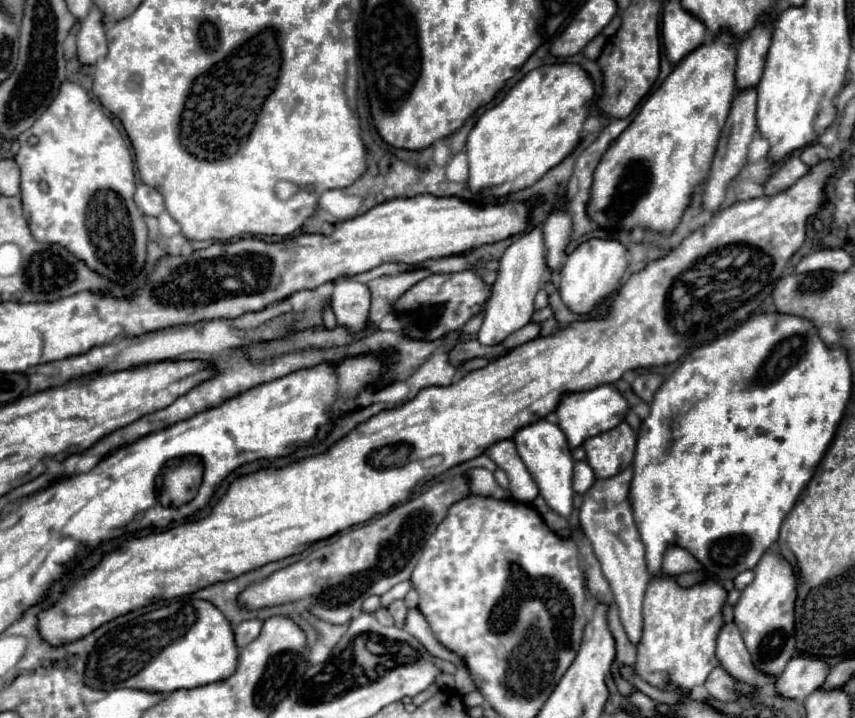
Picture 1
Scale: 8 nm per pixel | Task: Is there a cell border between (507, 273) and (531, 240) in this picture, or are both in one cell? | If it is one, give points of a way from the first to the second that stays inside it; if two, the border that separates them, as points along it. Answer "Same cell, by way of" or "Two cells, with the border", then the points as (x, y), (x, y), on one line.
Same cell, by way of (511, 253)

